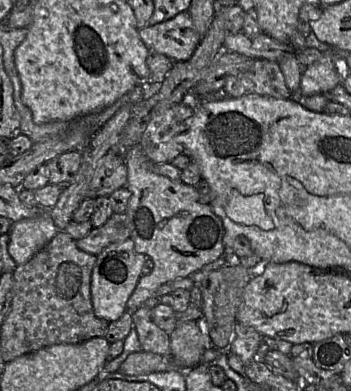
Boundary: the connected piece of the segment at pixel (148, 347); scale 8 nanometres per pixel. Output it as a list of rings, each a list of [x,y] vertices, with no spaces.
[[[140,307],[139,309],[135,311],[127,311],[127,312],[132,312],[132,321],[133,321],[133,327],[137,331],[138,339],[141,345],[141,350],[145,352],[151,352],[155,353],[161,356],[170,356],[170,335],[160,329],[153,321],[151,318],[151,309],[147,307]]]

